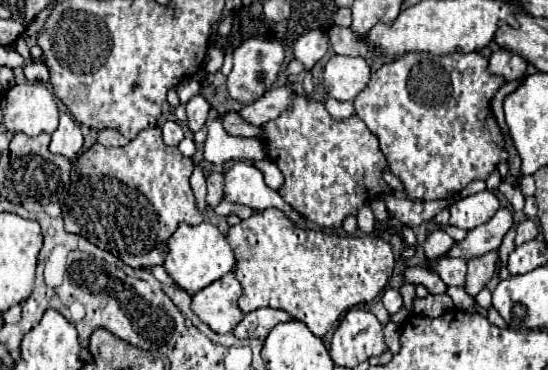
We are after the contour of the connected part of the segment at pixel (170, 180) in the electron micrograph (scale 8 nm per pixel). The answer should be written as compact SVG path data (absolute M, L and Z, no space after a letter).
M160 127L146 129L134 141L124 147L104 147L94 143L90 149L78 155L72 163L70 189L62 203L62 219L66 223L68 233L86 235L96 247L106 249L114 255L114 247L118 259L122 259L130 267L152 267L164 263L164 245L168 237L176 231L176 225L188 223L198 225L204 221L204 215L196 209L196 201L190 189L190 175L194 171L194 163L190 157L184 157L178 147L168 147L162 141Z

